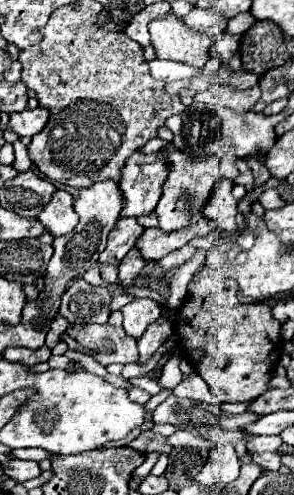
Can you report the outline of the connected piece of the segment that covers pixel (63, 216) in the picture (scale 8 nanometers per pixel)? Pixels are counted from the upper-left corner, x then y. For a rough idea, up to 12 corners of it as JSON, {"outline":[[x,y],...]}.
{"outline":[[56,190],[38,214],[56,238],[74,230],[74,198]]}

